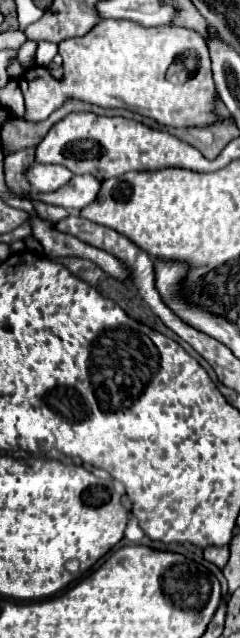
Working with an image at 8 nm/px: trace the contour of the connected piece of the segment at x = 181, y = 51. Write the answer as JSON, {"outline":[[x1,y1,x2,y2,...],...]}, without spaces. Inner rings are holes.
{"outline":[[100,20,86,36,58,44,64,76,56,80,42,66,28,68,20,78,26,112,24,120,42,122,66,100,82,100,102,108,126,108,148,116,162,126,212,124,214,80,204,38,188,28,142,28,130,20],[176,62,176,80,168,80,168,68]]}

